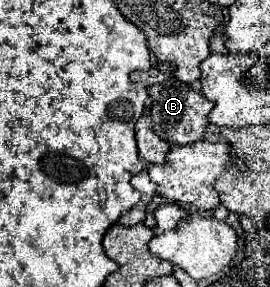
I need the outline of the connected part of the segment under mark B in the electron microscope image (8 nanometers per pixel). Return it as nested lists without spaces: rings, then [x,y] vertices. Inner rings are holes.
[[[174,78],[162,84],[150,86],[148,94],[150,96],[146,102],[146,110],[152,118],[152,130],[156,132],[156,136],[160,136],[168,144],[178,144],[178,146],[186,146],[202,140],[204,130],[210,126],[206,116],[214,108],[214,104],[206,96],[202,96],[200,92],[194,92],[188,84],[182,84],[180,80],[174,80]]]

